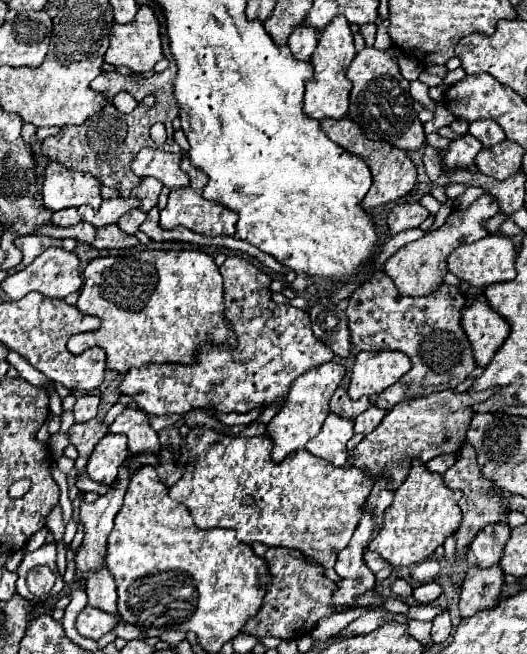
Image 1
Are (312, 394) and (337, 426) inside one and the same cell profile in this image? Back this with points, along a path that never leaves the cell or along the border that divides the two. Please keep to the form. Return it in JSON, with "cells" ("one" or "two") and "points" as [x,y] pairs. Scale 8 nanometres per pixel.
{"cells":"two","points":[[305,449],[306,444],[308,444],[308,442],[312,440],[312,438],[315,438],[320,433],[324,420],[326,420],[328,414],[331,413]]}

